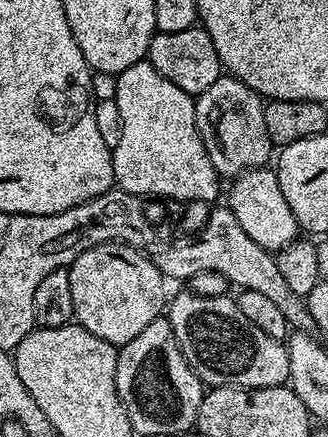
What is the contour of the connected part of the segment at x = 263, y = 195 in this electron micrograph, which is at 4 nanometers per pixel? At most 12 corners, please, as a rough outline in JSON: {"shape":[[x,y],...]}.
{"shape":[[272,168],[231,183],[226,205],[246,236],[279,252],[298,227]]}

